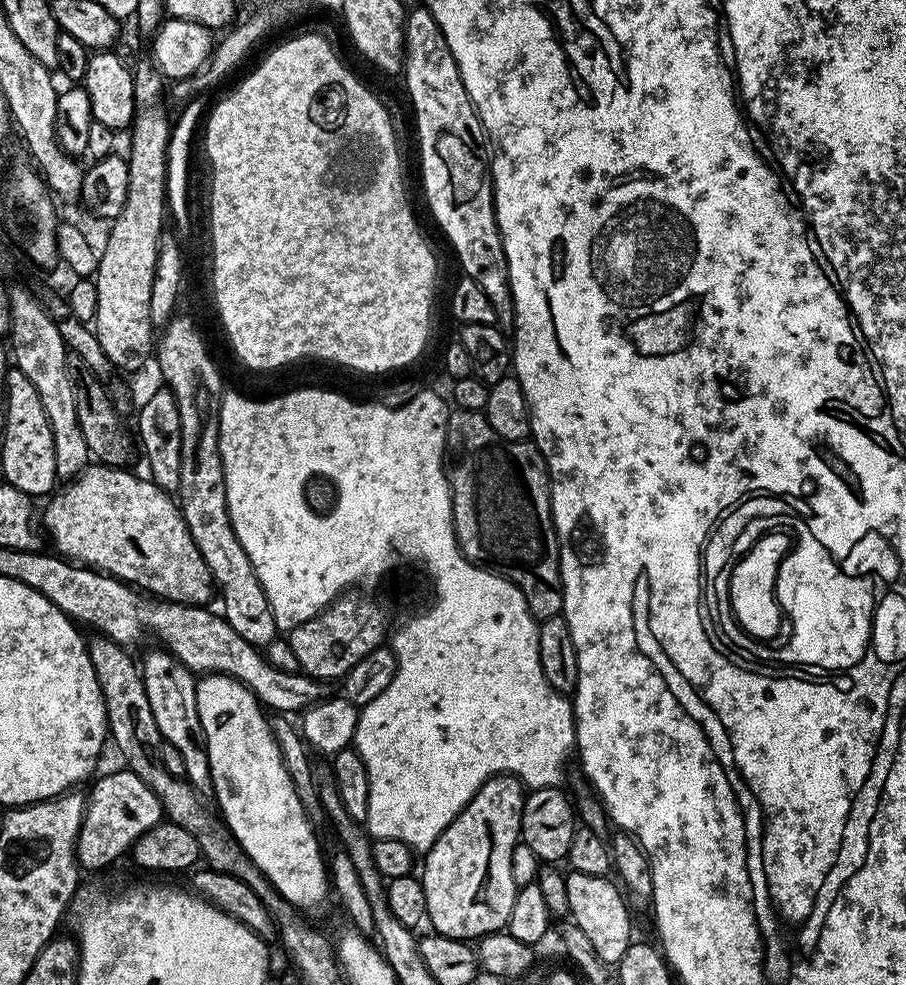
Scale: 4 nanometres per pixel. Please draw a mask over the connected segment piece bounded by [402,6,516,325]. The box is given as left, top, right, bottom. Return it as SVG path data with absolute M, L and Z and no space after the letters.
M420 6L407 13L404 18L404 63L402 65L402 77L404 76L404 84L408 87L408 96L412 99L412 108L416 111L416 136L420 139L420 172L424 175L424 196L428 199L428 208L432 211L432 216L436 219L438 227L444 231L446 239L452 243L452 248L456 251L456 256L460 259L460 272L470 277L474 282L478 282L478 286L482 286L482 290L486 293L486 298L490 298L490 306L494 306L497 321L501 325L511 325L516 318L516 311L512 305L512 291L508 285L508 267L506 266L506 256L504 247L502 246L502 238L498 230L498 222L496 221L496 203L492 197L492 174L490 171L490 160L484 156L484 144L486 145L486 133L480 115L476 113L476 107L472 105L470 94L466 90L466 86L462 82L462 74L458 62L454 58L454 54L450 50L450 46L446 42L446 38L442 34L442 30L438 26L438 22L434 18L434 14L426 6Z

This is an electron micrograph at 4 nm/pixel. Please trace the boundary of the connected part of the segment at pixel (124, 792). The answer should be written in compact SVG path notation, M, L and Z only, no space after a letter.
M127 770L108 772L86 796L84 825L80 827L80 839L76 841L76 855L81 869L96 872L108 868L115 860L131 853L134 842L146 834L155 824L165 819L164 810L154 790L138 778L138 774Z

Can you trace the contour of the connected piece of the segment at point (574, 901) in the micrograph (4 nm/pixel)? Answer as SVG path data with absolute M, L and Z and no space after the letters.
M569 871L564 880L571 923L578 925L582 934L590 938L590 946L598 958L609 966L619 965L622 954L626 954L628 945L634 940L632 916L628 913L630 904L623 891L608 876Z

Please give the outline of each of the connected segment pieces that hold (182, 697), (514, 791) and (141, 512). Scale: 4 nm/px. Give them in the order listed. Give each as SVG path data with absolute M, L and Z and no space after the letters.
M167 650L148 652L142 659L146 698L150 698L150 711L154 714L154 722L158 722L161 741L175 746L178 754L182 754L182 762L186 765L183 779L202 798L213 795L212 775L210 774L210 758L206 746L206 734L202 730L202 718L198 718L198 698L196 697L197 677L184 664L172 657Z
M491 776L485 784L478 790L478 794L474 794L474 798L470 798L470 802L458 814L458 818L454 818L454 822L450 822L450 826L446 826L446 830L434 842L434 846L428 849L424 860L424 873L422 879L424 889L426 890L426 906L428 914L427 923L432 923L431 931L437 936L449 936L451 940L463 940L465 942L479 941L480 937L488 936L492 932L499 932L507 929L508 919L510 918L510 910L514 910L514 898L518 891L518 887L514 882L511 873L511 859L513 857L514 848L520 840L520 823L522 822L522 810L524 809L524 797L526 789L520 783L520 779L516 776Z
M94 462L49 497L44 526L50 532L53 549L73 563L123 580L137 589L142 588L167 603L209 605L216 590L215 583L205 559L194 545L177 501L150 478L140 478L128 471Z

